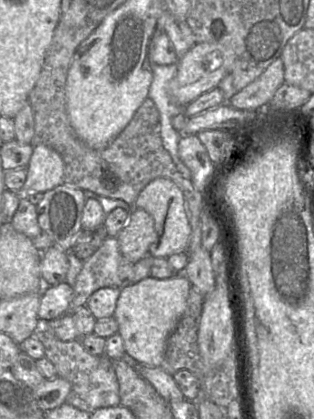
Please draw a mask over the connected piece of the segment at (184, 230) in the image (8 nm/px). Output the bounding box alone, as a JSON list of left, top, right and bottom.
[134,177,191,258]

